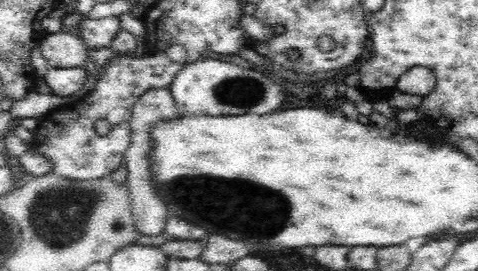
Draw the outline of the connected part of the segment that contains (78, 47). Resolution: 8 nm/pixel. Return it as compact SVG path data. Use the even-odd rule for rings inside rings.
M70 32L47 33L40 41L41 54L48 66L58 69L84 67L88 60L88 49L82 37Z

